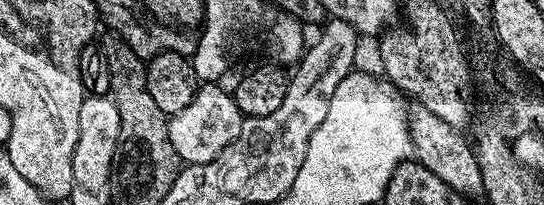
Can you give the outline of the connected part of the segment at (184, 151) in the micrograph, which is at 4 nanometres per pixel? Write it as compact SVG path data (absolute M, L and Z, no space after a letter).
M217 83L202 84L195 99L191 99L183 111L169 117L171 147L175 147L185 165L211 163L211 159L218 157L239 135L243 115L233 102L232 92L228 88L220 89L221 87Z

